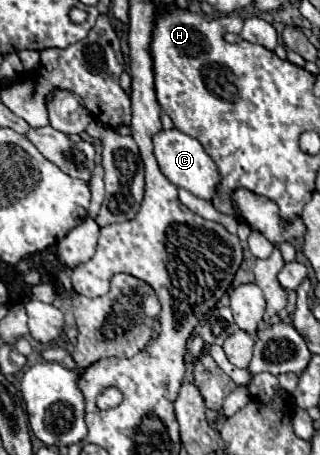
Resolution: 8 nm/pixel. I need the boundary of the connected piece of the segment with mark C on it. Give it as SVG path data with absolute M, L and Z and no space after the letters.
M171 129L171 131L159 131L155 137L153 137L153 145L155 145L155 157L157 157L157 163L163 171L163 175L177 187L183 187L187 191L191 191L195 197L201 197L205 201L211 201L215 191L217 191L217 185L221 181L221 173L217 169L217 165L213 163L213 159L205 153L205 149L201 147L201 143L177 129Z

